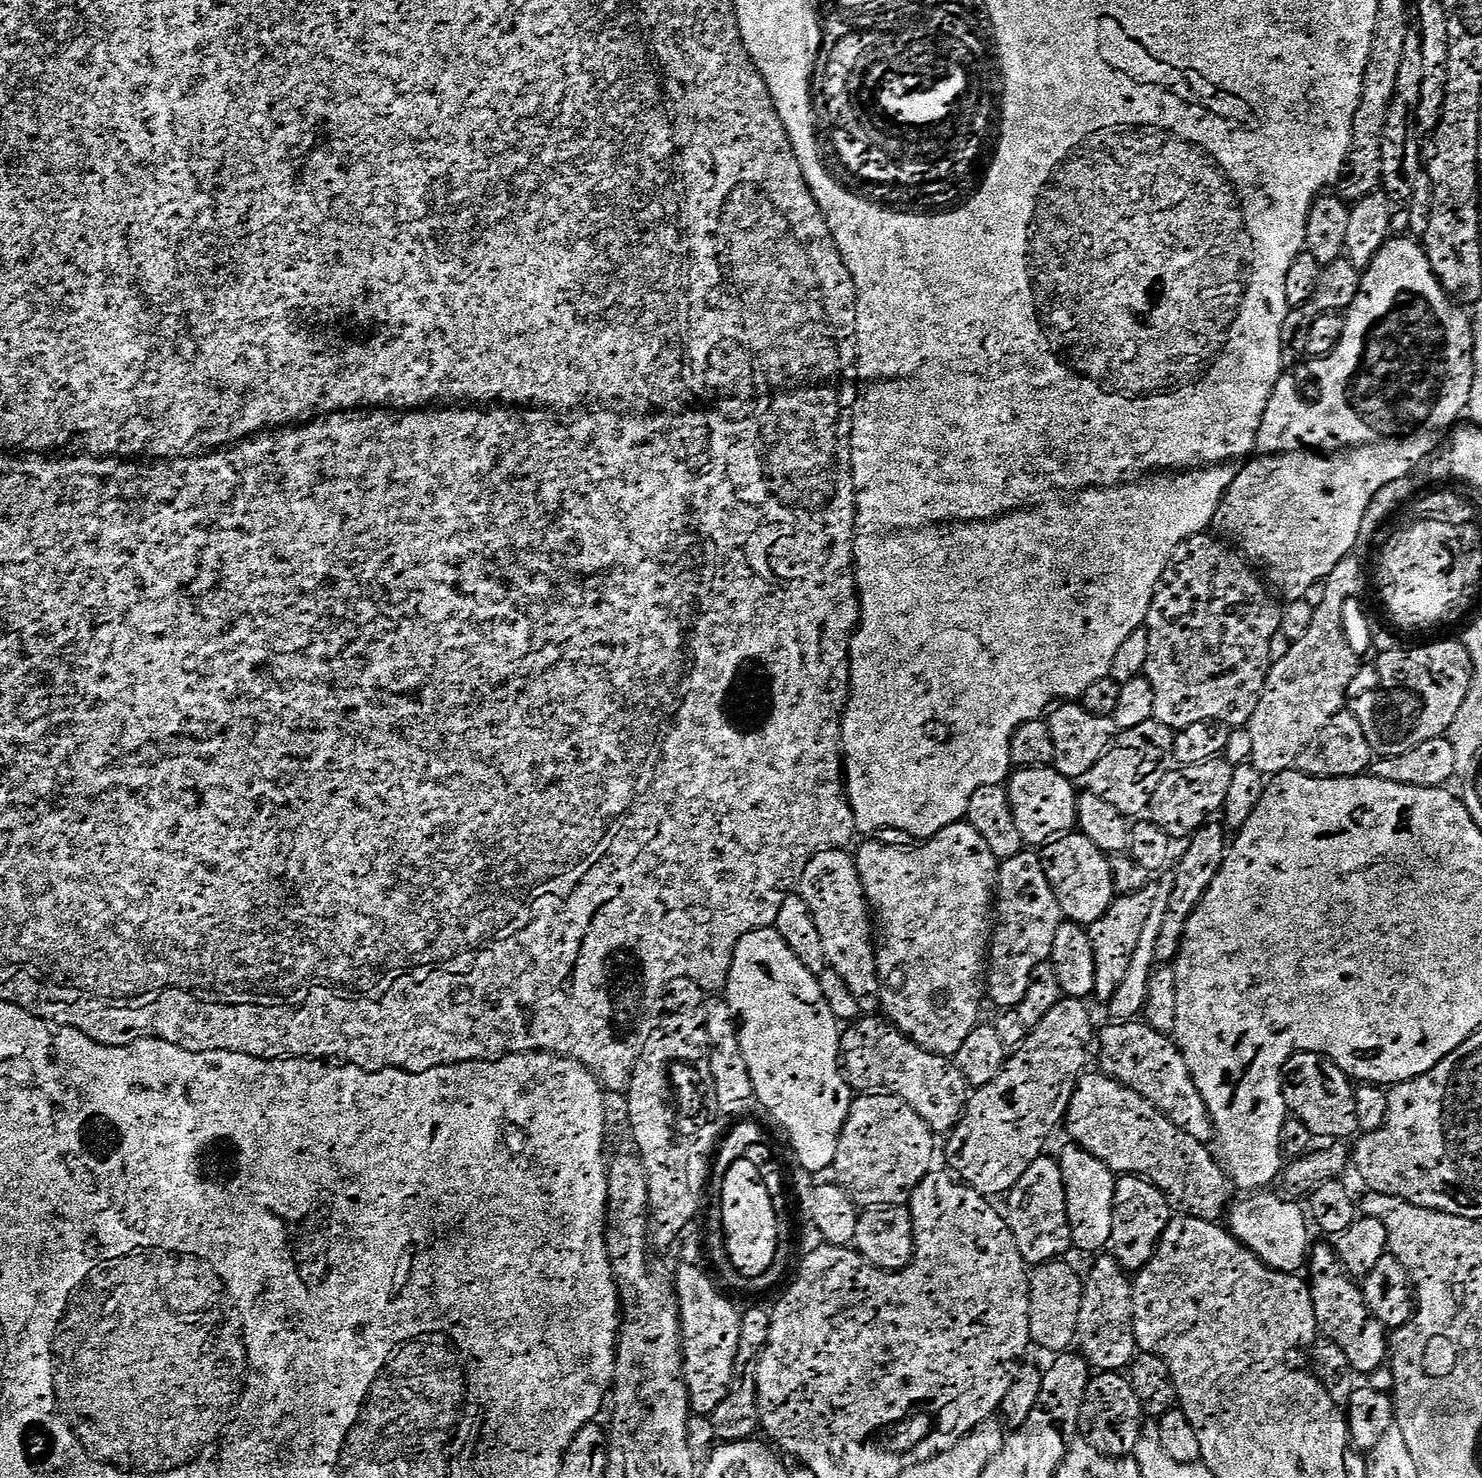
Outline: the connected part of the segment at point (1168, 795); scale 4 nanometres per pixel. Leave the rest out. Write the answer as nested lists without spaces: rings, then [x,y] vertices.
[[[1217,758],[1199,762],[1197,765],[1177,767],[1175,770],[1168,771],[1162,778],[1158,790],[1154,790],[1154,798],[1150,805],[1151,823],[1157,824],[1173,841],[1181,840],[1181,842],[1187,841],[1203,824],[1209,823],[1215,817],[1212,815],[1215,812],[1217,815],[1223,809],[1230,791],[1234,768],[1233,765],[1228,765],[1224,760],[1226,759]]]

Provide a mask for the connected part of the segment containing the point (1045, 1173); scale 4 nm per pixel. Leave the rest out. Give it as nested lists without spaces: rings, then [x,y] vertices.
[[[1045,1154],[1035,1159],[1022,1174],[1014,1187],[1006,1194],[1004,1202],[1004,1217],[1010,1232],[1014,1234],[1014,1240],[1018,1243],[1019,1252],[1022,1254],[1025,1263],[1035,1266],[1047,1263],[1053,1258],[1063,1257],[1067,1249],[1071,1249],[1072,1238],[1071,1228],[1068,1225],[1068,1215],[1066,1214],[1066,1192],[1064,1175],[1061,1172],[1059,1161],[1051,1155]]]

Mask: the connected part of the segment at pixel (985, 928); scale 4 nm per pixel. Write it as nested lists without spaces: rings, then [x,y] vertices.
[[[966,822],[952,824],[927,842],[921,843],[924,845],[914,849],[913,852],[903,852],[900,848],[879,844],[876,838],[869,840],[872,840],[869,844],[864,844],[860,849],[855,850],[854,857],[869,909],[878,921],[878,947],[875,949],[875,954],[877,978],[880,980],[879,1007],[881,1009],[884,1007],[883,1015],[922,1050],[932,1052],[935,1056],[955,1057],[962,1042],[970,1038],[970,1034],[982,1020],[980,1003],[985,1003],[986,1000],[986,965],[990,960],[990,941],[994,931],[994,897],[998,892],[998,861],[990,846],[986,846],[986,838],[982,838],[982,834],[978,834],[978,830],[974,830],[974,826]]]

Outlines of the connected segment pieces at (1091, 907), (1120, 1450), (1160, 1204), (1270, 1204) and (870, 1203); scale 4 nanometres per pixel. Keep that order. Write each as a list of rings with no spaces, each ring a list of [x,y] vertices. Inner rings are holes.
[[[1071,832],[1053,839],[1040,852],[1047,881],[1050,882],[1058,904],[1063,907],[1065,917],[1072,918],[1076,913],[1092,920],[1102,918],[1112,901],[1116,890],[1108,872],[1110,864],[1107,855],[1095,846],[1083,833]]]
[[[1101,1372],[1089,1379],[1080,1410],[1079,1435],[1090,1446],[1094,1446],[1094,1450],[1103,1456],[1132,1456],[1142,1439],[1140,1427],[1144,1422],[1146,1415],[1127,1375]]]
[[[1121,1175],[1114,1190],[1114,1222],[1110,1241],[1111,1259],[1115,1260],[1125,1273],[1135,1274],[1152,1261],[1160,1245],[1166,1226],[1174,1219],[1173,1205],[1158,1186],[1142,1176]]]
[[[1260,1196],[1257,1200],[1246,1201],[1233,1214],[1230,1231],[1269,1268],[1296,1274],[1301,1271],[1299,1268],[1308,1256],[1308,1248],[1304,1245],[1308,1240],[1308,1226],[1310,1224],[1303,1207],[1300,1209],[1296,1204],[1283,1204],[1276,1196]]]
[[[883,1090],[857,1095],[855,1099],[853,1099],[850,1110],[848,1111],[848,1117],[846,1118],[844,1129],[838,1142],[838,1154],[834,1157],[834,1172],[836,1168],[836,1176],[834,1176],[835,1183],[844,1188],[849,1198],[864,1210],[887,1208],[889,1205],[907,1205],[912,1199],[912,1191],[924,1181],[924,1177],[927,1176],[929,1172],[933,1171],[934,1164],[932,1164],[932,1159],[936,1156],[935,1139],[937,1140],[937,1137],[934,1135],[932,1127],[924,1121],[922,1114],[918,1114],[918,1110],[914,1110],[914,1106],[907,1104],[902,1097]]]

